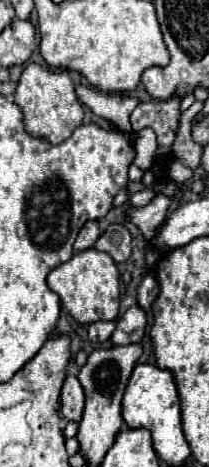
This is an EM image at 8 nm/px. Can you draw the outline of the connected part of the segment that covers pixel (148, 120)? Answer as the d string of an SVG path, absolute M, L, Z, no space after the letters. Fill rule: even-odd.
M172 98L166 102L142 102L134 108L130 122L134 132L142 130L142 128L152 128L158 136L158 144L160 146L170 146L176 138L176 128L178 128L178 106L180 100Z

